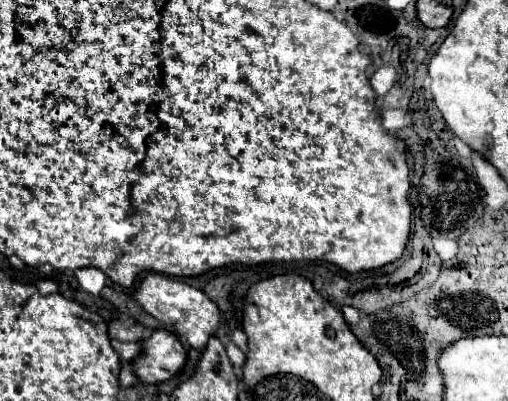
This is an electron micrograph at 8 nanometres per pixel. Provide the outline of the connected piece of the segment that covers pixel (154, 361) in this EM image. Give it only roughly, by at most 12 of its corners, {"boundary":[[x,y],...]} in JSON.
{"boundary":[[157,329],[133,363],[143,383],[183,371],[187,351],[175,333]]}

